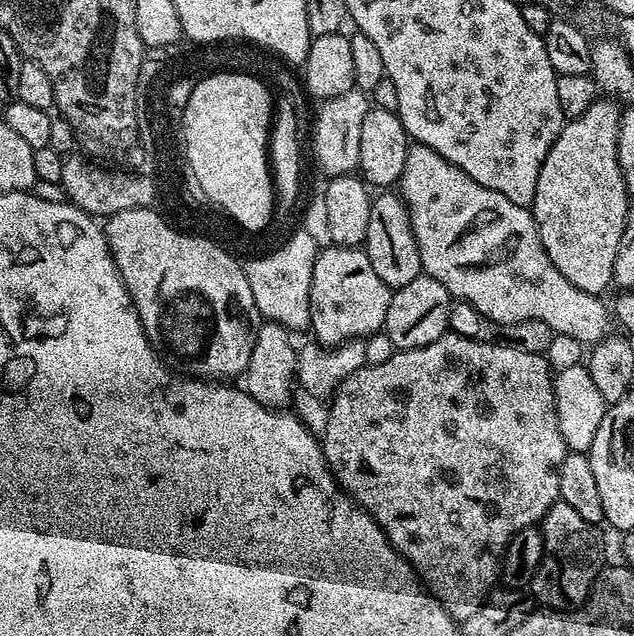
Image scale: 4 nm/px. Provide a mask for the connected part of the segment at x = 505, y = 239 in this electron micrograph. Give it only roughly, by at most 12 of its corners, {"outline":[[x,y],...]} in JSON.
{"outline":[[417,143],[397,188],[422,272],[499,326],[607,336],[533,212]]}

